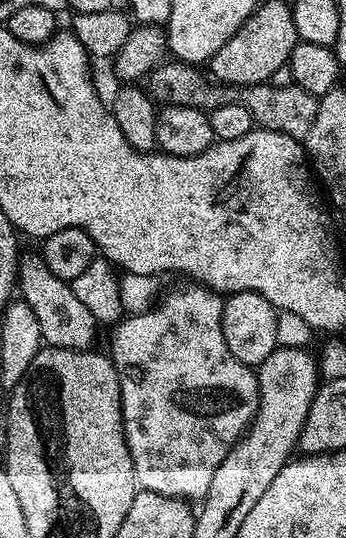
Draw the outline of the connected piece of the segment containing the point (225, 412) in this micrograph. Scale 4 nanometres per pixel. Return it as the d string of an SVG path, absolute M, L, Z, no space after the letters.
M188 281L185 284L185 287L176 287L173 291L165 290L159 296L158 302L148 310L121 318L120 322L111 328L110 358L120 378L120 404L124 418L124 436L126 445L130 449L130 457L134 461L137 484L145 491L153 491L166 497L200 501L210 489L210 477L214 477L214 469L218 469L218 465L222 465L226 453L230 453L230 449L243 439L244 432L252 426L252 420L256 418L260 408L260 386L256 380L256 371L247 367L242 361L238 361L234 357L234 353L230 353L230 345L226 345L226 337L222 335L224 299L217 292L211 291L210 288L195 281Z

